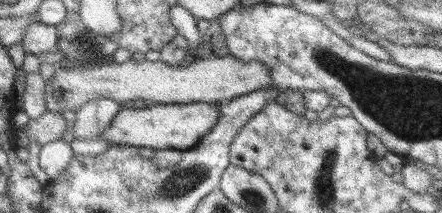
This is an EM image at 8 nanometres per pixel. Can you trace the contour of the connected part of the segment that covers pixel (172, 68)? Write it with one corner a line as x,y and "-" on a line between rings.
227,54
208,59
195,59
181,65
169,65
145,59
141,61
129,59
119,64
109,60
97,66
79,65
69,68
55,65
51,79
44,82
43,96
46,110
60,113
64,110
75,112
83,103
97,97
110,98
118,103
143,100
146,104
191,102
222,104
265,88
272,88
271,71
263,63
241,62

